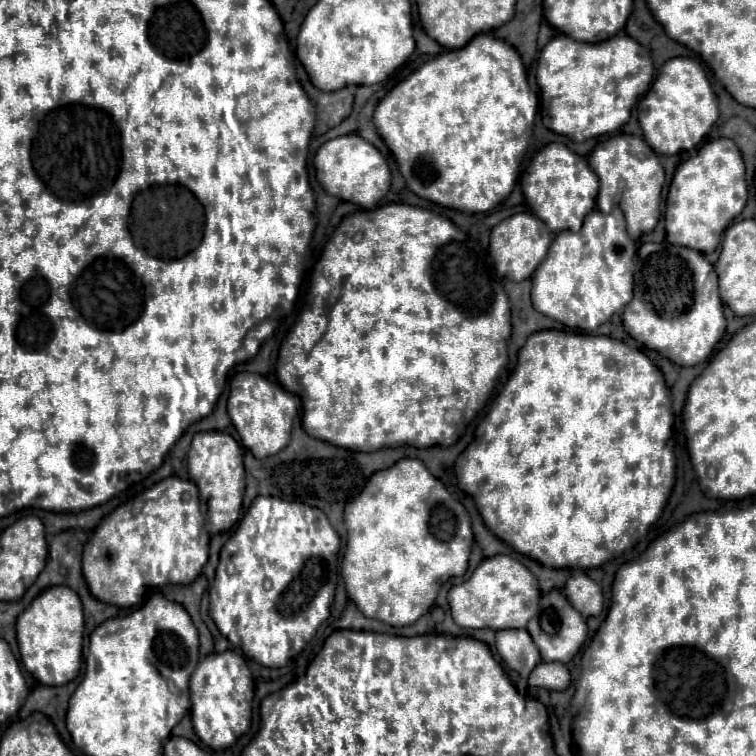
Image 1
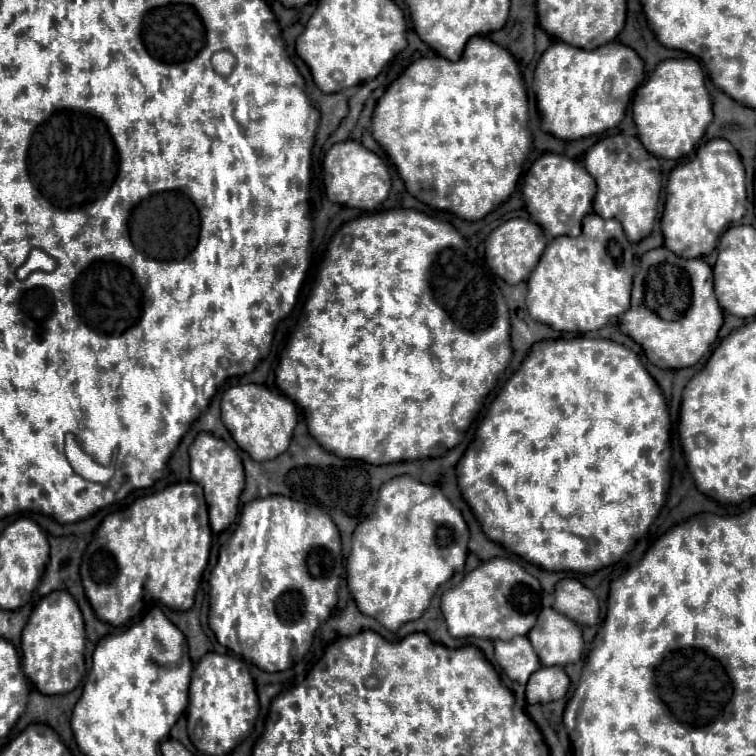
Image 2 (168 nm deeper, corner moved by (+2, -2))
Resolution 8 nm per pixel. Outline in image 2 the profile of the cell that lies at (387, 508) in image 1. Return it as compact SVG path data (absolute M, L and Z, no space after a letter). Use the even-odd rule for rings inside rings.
M399 475L381 485L373 511L351 535L351 553L347 559L347 587L361 613L377 619L389 631L403 623L419 619L431 603L437 587L449 581L465 565L469 529L459 509L455 509L439 487L425 485L411 475Z

